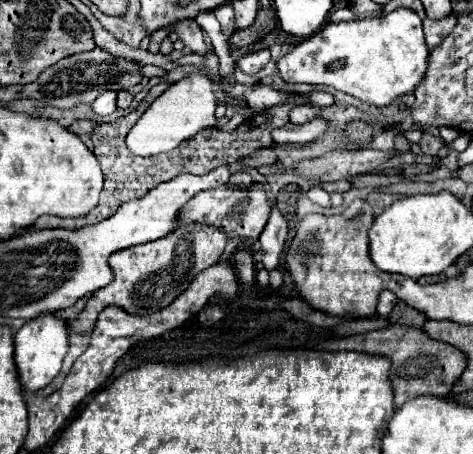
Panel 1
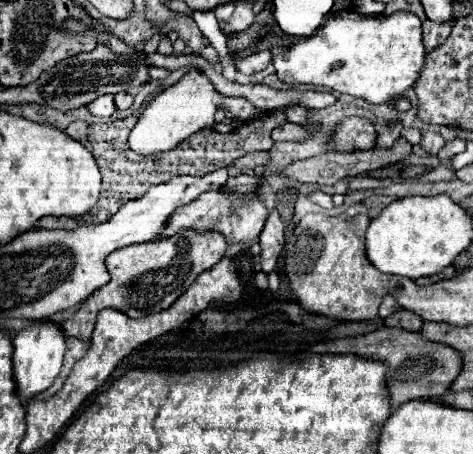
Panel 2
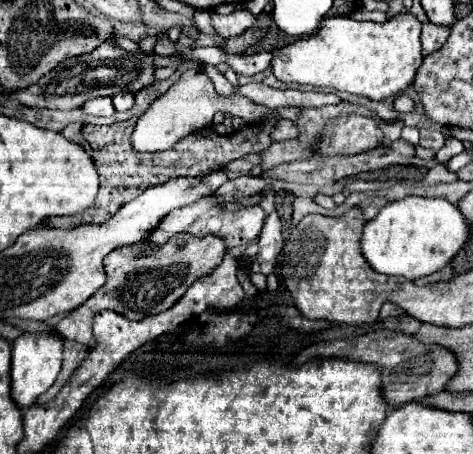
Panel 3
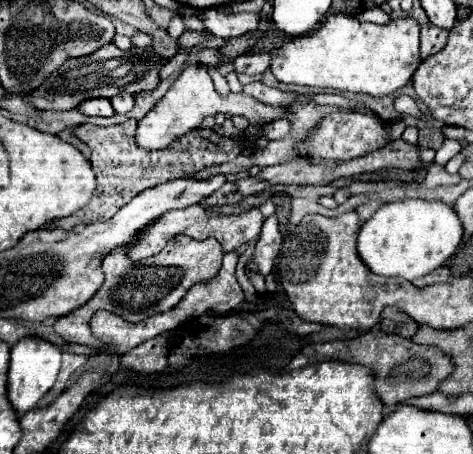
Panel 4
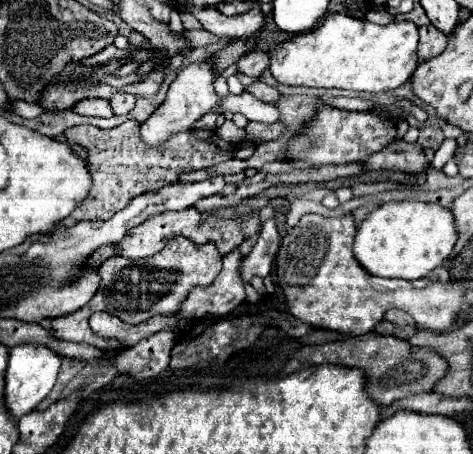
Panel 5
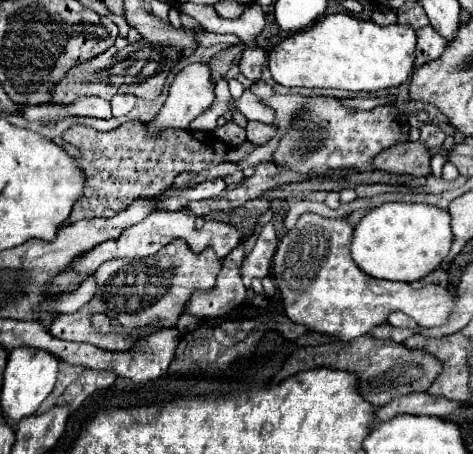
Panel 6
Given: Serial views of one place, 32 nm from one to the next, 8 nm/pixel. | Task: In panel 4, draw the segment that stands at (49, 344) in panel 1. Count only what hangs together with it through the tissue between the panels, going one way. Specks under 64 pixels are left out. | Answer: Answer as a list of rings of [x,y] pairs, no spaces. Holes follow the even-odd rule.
[[[20,340],[20,344],[10,348],[10,368],[8,368],[8,402],[18,416],[36,408],[40,398],[54,386],[60,370],[62,352],[58,344],[48,340]]]

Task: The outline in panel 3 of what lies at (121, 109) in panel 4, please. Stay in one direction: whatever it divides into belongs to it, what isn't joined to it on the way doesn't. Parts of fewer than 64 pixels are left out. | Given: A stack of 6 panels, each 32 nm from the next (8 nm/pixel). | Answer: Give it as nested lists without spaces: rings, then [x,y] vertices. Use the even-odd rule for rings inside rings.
[[[130,92],[116,94],[116,96],[112,98],[112,102],[114,102],[114,108],[116,108],[118,112],[126,112],[126,110],[130,110],[130,108],[134,106],[134,94],[130,94]]]

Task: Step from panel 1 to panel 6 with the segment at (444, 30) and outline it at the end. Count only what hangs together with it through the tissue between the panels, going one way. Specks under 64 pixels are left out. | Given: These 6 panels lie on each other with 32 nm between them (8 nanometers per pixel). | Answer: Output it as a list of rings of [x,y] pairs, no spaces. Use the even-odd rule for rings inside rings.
[[[426,26],[426,28],[420,28],[416,32],[418,36],[418,44],[416,44],[416,68],[436,60],[438,56],[442,56],[444,48],[446,48],[446,40],[432,28],[432,26]]]

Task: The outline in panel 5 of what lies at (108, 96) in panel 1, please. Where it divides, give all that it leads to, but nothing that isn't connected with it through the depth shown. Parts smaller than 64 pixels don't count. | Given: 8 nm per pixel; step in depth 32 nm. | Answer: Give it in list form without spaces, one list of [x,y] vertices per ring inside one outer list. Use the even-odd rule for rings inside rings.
[[[100,98],[80,100],[70,110],[76,112],[76,114],[82,114],[82,116],[98,116],[98,118],[110,118],[112,116],[110,102],[108,100],[100,100]]]

